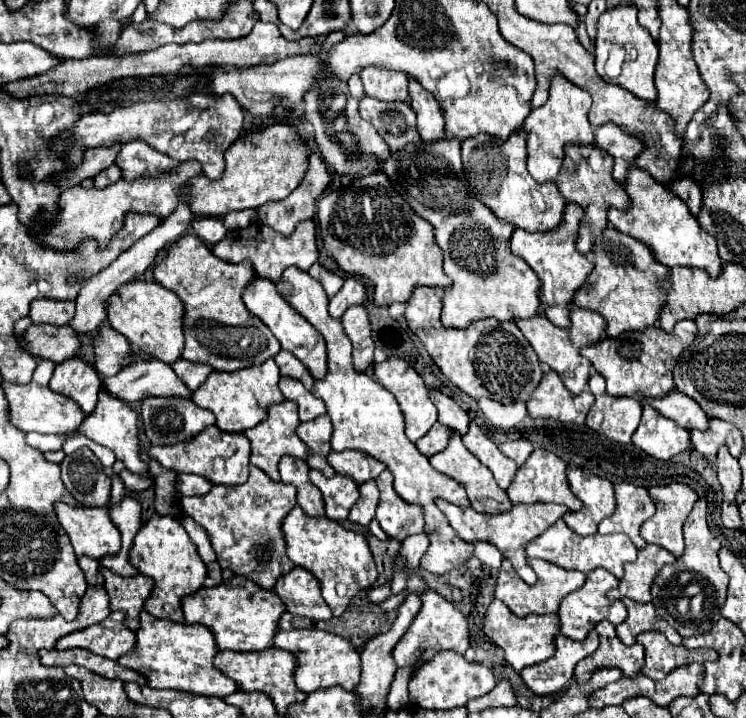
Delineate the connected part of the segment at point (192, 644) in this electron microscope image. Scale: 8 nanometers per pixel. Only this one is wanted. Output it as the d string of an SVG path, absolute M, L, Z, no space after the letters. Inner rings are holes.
M143 610L141 628L137 630L137 646L117 662L145 674L151 688L173 688L195 696L225 698L237 692L239 686L235 686L235 682L231 682L231 678L227 678L221 670L215 670L213 658L217 652L219 646L215 646L215 638L207 626L159 620Z

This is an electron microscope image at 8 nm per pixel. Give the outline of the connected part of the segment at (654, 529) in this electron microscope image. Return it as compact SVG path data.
M679 482L653 486L649 488L649 494L657 506L657 512L653 518L643 522L641 536L649 544L663 546L679 558L679 554L683 554L683 522L699 496L693 488Z

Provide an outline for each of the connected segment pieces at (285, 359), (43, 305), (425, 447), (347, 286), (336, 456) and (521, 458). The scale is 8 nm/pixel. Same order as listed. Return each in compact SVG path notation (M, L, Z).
M281 350L281 352L275 356L275 362L277 362L279 370L281 370L281 376L291 376L291 378L301 380L303 386L307 386L307 390L313 388L315 378L313 378L311 372L299 362L299 358L295 358L291 352Z
M39 298L31 302L31 312L29 318L33 324L55 324L63 326L69 324L75 314L75 302L73 300L49 300L49 298Z
M435 424L421 440L415 442L415 446L427 456L431 458L433 454L437 454L439 450L445 450L447 448L447 438L451 438L451 434L455 434L455 430L449 430L449 426L443 426L443 424Z
M347 278L343 288L329 300L329 314L333 318L341 318L343 312L353 304L363 304L365 300L365 284L357 278Z
M345 450L345 452L331 452L327 456L329 464L337 474L347 474L355 478L357 484L363 484L367 480L375 480L383 470L383 462L371 458L369 454L363 454L359 450Z
M513 440L513 442L503 442L499 444L499 450L509 456L511 460L515 460L517 466L523 466L523 462L529 458L529 454L533 452L533 446L527 440Z

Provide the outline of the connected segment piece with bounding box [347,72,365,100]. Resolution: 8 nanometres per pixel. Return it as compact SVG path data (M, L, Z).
M355 72L351 78L349 78L349 90L351 90L351 96L355 98L355 100L359 100L359 98L363 98L365 96L365 92L363 92L363 84L361 84L361 78L359 78L359 74Z

